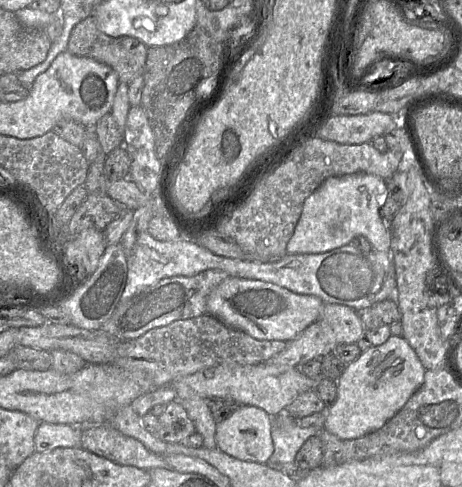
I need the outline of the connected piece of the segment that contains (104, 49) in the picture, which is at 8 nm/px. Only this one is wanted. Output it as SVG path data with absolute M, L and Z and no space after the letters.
M91 15L74 26L67 49L74 55L89 57L110 66L117 73L119 81L128 84L137 76L143 75L148 47L131 36L112 37L101 32Z

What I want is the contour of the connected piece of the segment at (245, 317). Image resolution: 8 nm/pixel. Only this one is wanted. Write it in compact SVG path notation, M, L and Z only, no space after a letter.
M229 276L207 296L206 314L212 314L226 326L240 330L258 340L292 341L320 318L324 302L314 295L294 293L284 287L261 280Z

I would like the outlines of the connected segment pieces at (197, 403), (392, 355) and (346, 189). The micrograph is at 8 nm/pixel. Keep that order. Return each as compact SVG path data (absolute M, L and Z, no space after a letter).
M190 398L180 401L185 408L188 417L195 426L196 433L203 437L203 447L215 449L216 423L209 409L208 400L204 398Z
M391 335L380 346L372 346L363 351L356 360L346 365L344 372L338 378L336 400L326 409L324 429L343 441L375 432L395 416L421 387L425 371L417 354L402 336Z
M355 173L327 178L305 199L301 216L287 243L286 253L324 253L348 245L355 236L360 235L365 236L370 241L374 250L390 253L390 230L388 223L380 214L380 209L385 201L386 190L386 180L373 174Z

